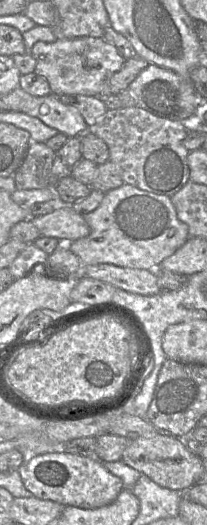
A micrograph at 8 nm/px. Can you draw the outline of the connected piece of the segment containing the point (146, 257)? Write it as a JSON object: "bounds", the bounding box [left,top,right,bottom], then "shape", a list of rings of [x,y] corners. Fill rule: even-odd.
{"bounds":[67,183,189,270],"shape":[[[126,183],[104,193],[100,205],[83,217],[90,228],[89,235],[67,242],[83,265],[113,264],[155,270],[189,238],[188,226],[178,219],[171,197]]]}

